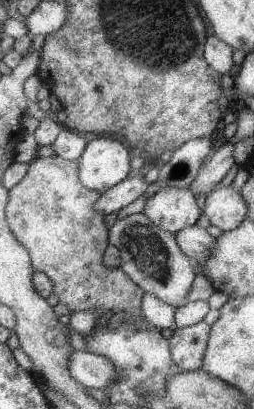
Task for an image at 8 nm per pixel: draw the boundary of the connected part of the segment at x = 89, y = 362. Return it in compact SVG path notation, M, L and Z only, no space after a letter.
M73 350L69 370L73 374L73 378L86 389L104 391L121 378L114 363L91 351Z

